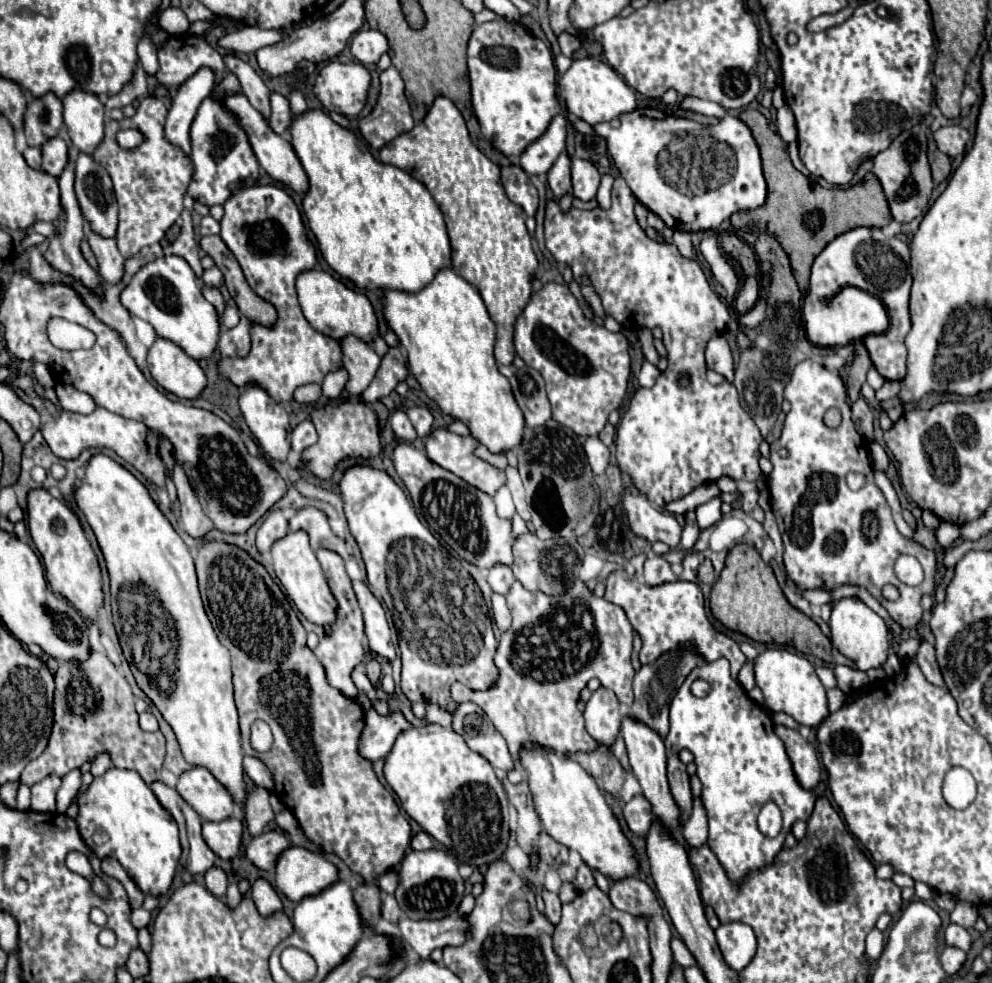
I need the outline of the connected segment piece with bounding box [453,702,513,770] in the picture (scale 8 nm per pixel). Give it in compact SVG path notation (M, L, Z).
M473 702L457 704L453 712L453 730L465 738L473 752L479 752L489 760L493 768L511 770L513 760L507 750L505 738L495 730L487 714Z

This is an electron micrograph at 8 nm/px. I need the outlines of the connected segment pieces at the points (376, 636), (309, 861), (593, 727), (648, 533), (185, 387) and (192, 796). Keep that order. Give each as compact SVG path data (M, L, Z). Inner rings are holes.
M355 580L353 590L355 590L359 606L363 610L365 636L369 640L369 648L375 654L379 654L379 656L383 656L391 662L395 658L395 648L393 648L393 642L391 642L391 630L389 630L387 616L385 616L385 610L381 606L381 602L371 594L371 590L367 588L365 582Z
M301 846L285 848L275 864L275 886L291 902L321 892L337 880L337 868L331 862Z
M597 688L593 696L587 702L585 708L585 726L587 732L605 746L611 746L615 738L619 736L619 726L621 726L621 704L617 696L609 688Z
M625 484L625 490L621 494L621 504L627 512L631 532L635 536L641 536L649 542L665 542L667 546L675 548L681 538L681 524L675 520L673 514L663 514L661 510L653 508L653 504L631 484Z
M157 338L149 348L147 364L153 380L179 398L193 400L207 384L197 360L187 356L183 348L171 340Z
M195 766L177 778L177 792L203 818L211 822L225 820L233 814L231 794L213 778L207 768Z

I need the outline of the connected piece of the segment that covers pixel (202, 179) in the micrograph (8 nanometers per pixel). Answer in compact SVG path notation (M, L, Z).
M229 72L221 80L221 84L213 90L213 94L203 100L203 104L199 106L197 116L191 124L191 146L193 146L191 162L193 162L195 174L187 188L187 194L205 206L225 204L225 200L231 196L233 184L239 184L245 178L249 178L249 180L259 178L259 164L249 146L245 132L235 122L235 118L221 106L221 102L215 100L215 94L227 94L227 92L239 92L239 90L241 88L239 88L237 76Z

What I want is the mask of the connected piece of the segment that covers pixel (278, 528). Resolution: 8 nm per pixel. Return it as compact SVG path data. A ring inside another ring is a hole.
M269 510L263 524L257 530L257 548L259 552L267 552L271 544L283 538L289 530L289 522L283 516L283 510Z

